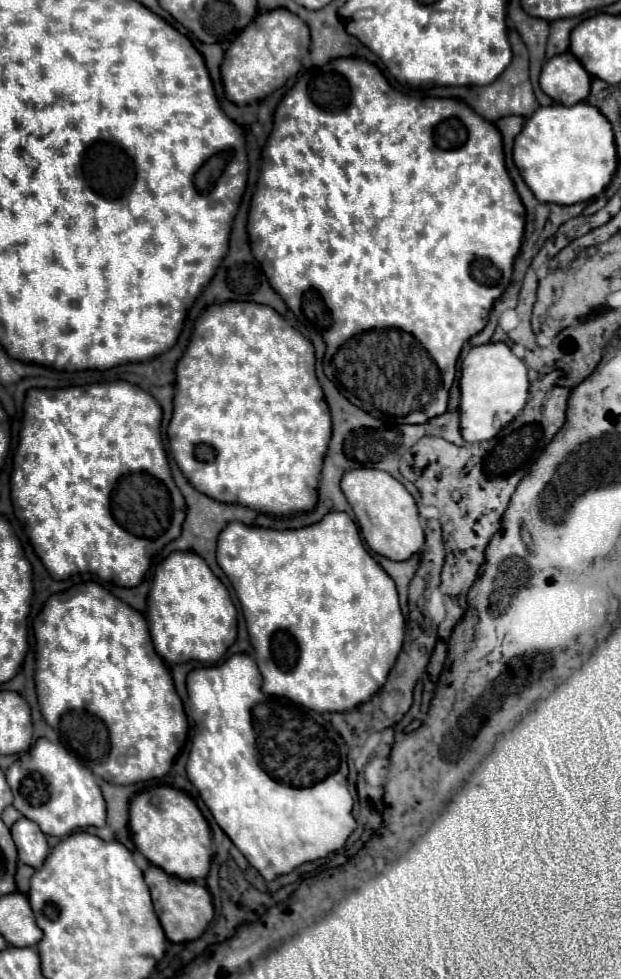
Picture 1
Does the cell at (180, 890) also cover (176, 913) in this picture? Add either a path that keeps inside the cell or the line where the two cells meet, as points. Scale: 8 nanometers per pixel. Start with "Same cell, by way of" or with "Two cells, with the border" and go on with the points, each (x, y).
Same cell, by way of (169, 903)

